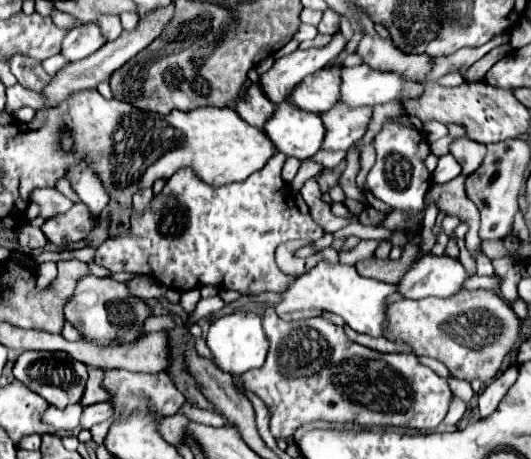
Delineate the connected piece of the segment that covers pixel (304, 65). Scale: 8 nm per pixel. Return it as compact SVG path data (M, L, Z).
M335 34L333 40L323 48L309 48L309 50L299 48L293 54L275 60L271 70L259 76L259 84L261 88L265 88L265 96L269 96L273 104L281 104L297 82L325 68L333 58L339 56L343 48L345 38L341 34Z

